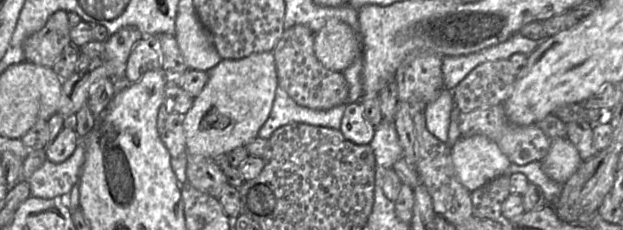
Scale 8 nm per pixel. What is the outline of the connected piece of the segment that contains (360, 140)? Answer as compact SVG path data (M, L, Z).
M361 102L347 104L340 128L347 140L357 145L369 145L375 130L376 127L366 118Z

